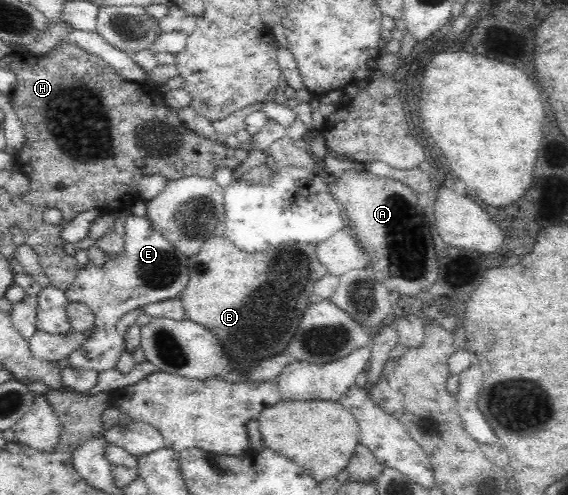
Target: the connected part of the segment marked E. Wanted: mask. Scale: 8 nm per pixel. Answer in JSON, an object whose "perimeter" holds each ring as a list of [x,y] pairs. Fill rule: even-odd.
{"perimeter":[[[129,210],[124,219],[124,231],[124,253],[118,258],[106,259],[102,266],[90,263],[82,267],[74,283],[64,291],[69,302],[84,303],[94,314],[90,335],[67,357],[74,369],[98,373],[114,369],[125,349],[123,338],[114,329],[118,320],[132,309],[164,299],[179,298],[189,282],[189,258],[175,249],[159,230],[152,228],[148,218],[136,216]]]}

